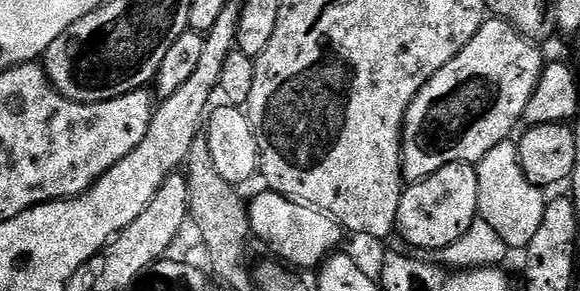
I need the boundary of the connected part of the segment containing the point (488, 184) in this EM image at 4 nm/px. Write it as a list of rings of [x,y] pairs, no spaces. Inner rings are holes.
[[[504,140],[489,150],[475,167],[479,195],[478,217],[487,222],[494,231],[498,231],[499,236],[511,250],[524,250],[531,239],[535,238],[536,231],[543,222],[547,196],[542,189],[529,182],[523,174],[522,167],[519,166],[516,141]]]

